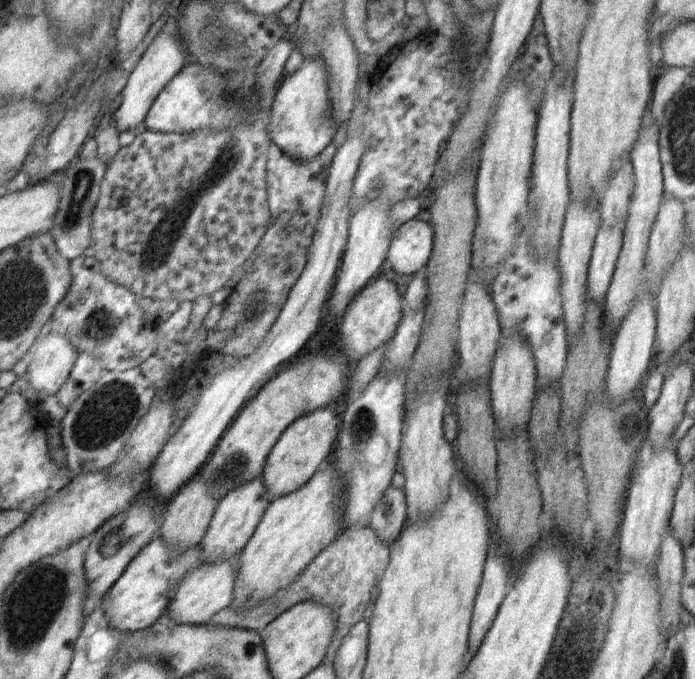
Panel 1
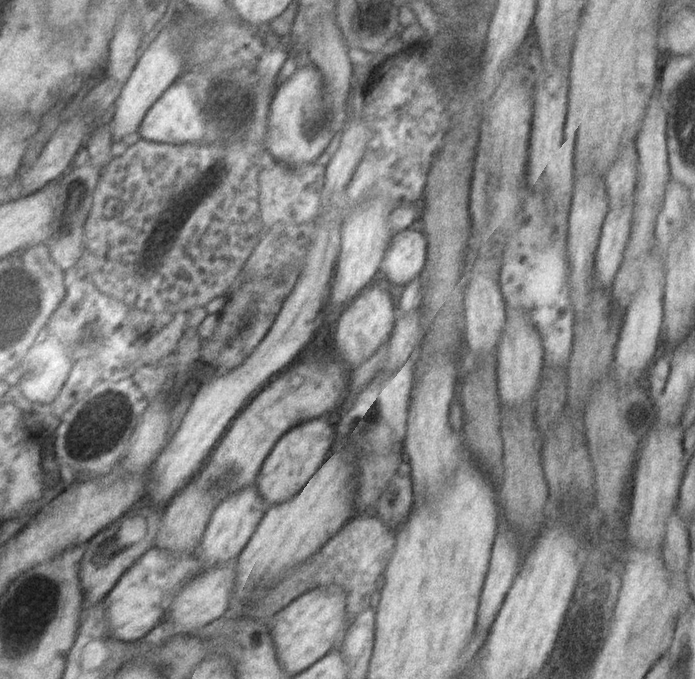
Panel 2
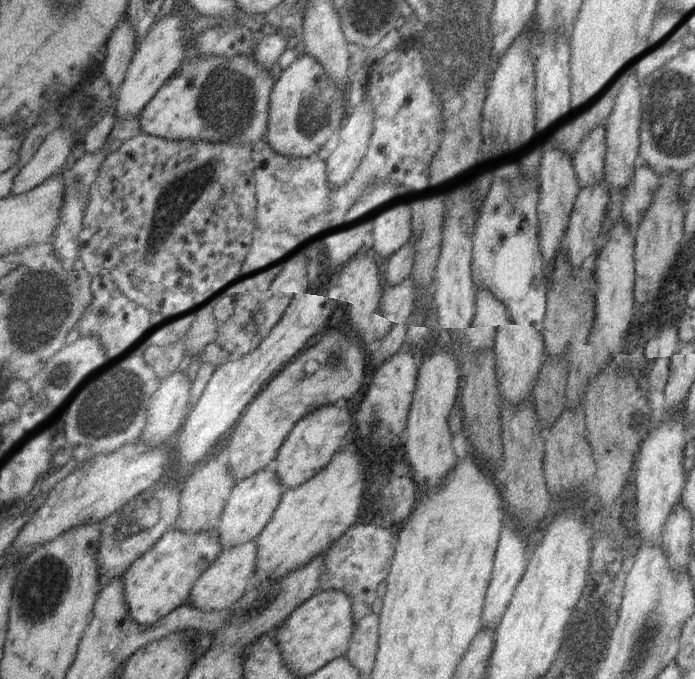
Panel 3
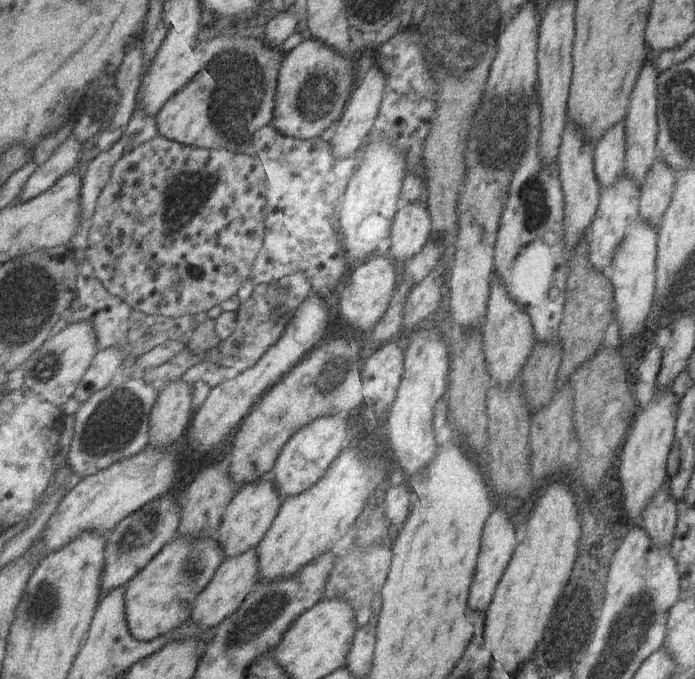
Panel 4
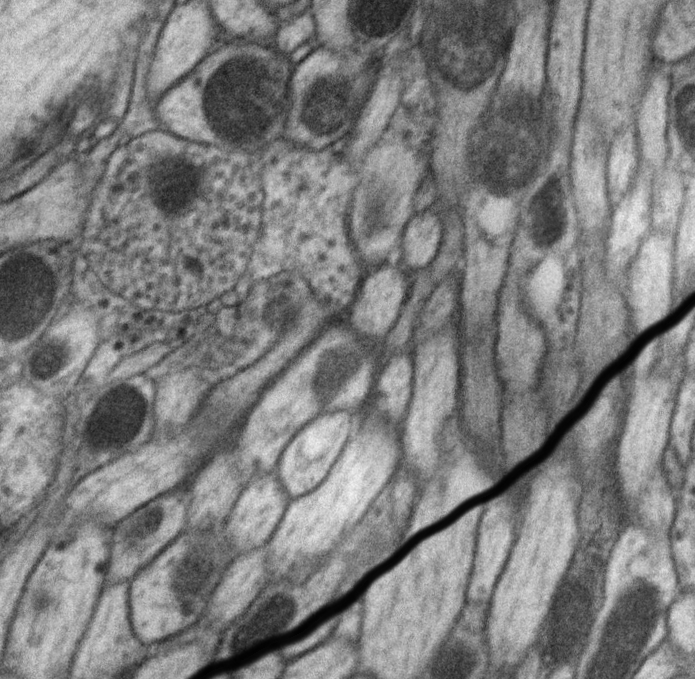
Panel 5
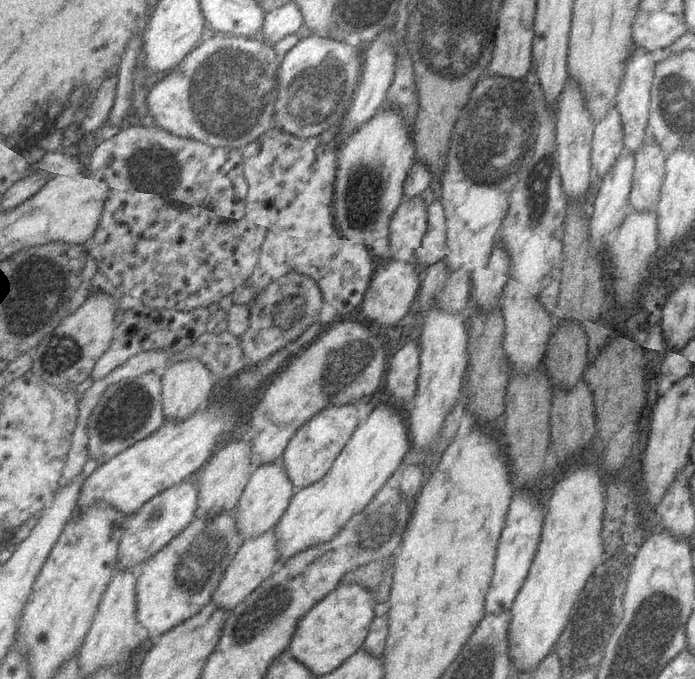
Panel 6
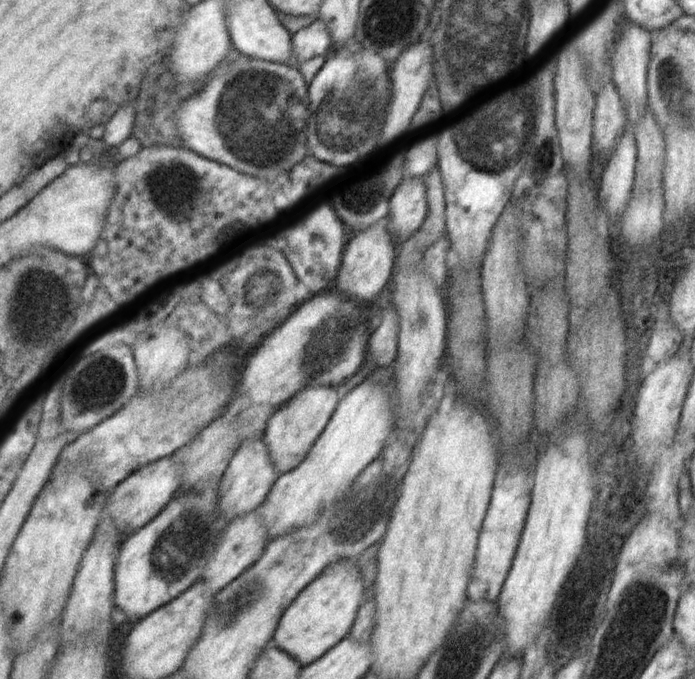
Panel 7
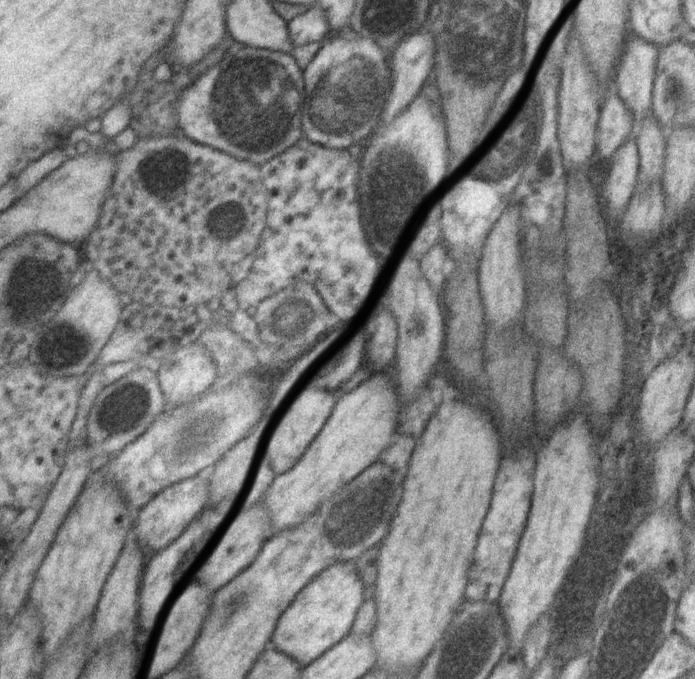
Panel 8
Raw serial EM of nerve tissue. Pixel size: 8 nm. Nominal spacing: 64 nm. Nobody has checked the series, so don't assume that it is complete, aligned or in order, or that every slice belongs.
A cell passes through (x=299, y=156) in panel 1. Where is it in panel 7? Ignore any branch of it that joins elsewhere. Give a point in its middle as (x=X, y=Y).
(x=350, y=102)

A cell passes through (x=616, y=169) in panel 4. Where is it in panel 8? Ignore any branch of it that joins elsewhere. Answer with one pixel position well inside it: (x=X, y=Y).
(x=615, y=123)

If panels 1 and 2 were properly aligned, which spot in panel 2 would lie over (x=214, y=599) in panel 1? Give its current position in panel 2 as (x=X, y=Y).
(x=207, y=609)

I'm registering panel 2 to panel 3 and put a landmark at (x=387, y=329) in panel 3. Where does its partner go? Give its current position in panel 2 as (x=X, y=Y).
(x=373, y=346)

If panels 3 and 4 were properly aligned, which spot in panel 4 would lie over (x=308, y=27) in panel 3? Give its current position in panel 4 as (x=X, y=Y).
(x=312, y=15)

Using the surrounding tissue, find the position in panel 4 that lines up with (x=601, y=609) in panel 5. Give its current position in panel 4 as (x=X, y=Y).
(x=603, y=609)

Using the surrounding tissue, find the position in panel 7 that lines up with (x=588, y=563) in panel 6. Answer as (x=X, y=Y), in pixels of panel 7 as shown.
(x=572, y=555)

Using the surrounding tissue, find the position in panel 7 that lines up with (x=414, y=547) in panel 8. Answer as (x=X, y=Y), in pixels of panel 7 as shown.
(x=415, y=544)

